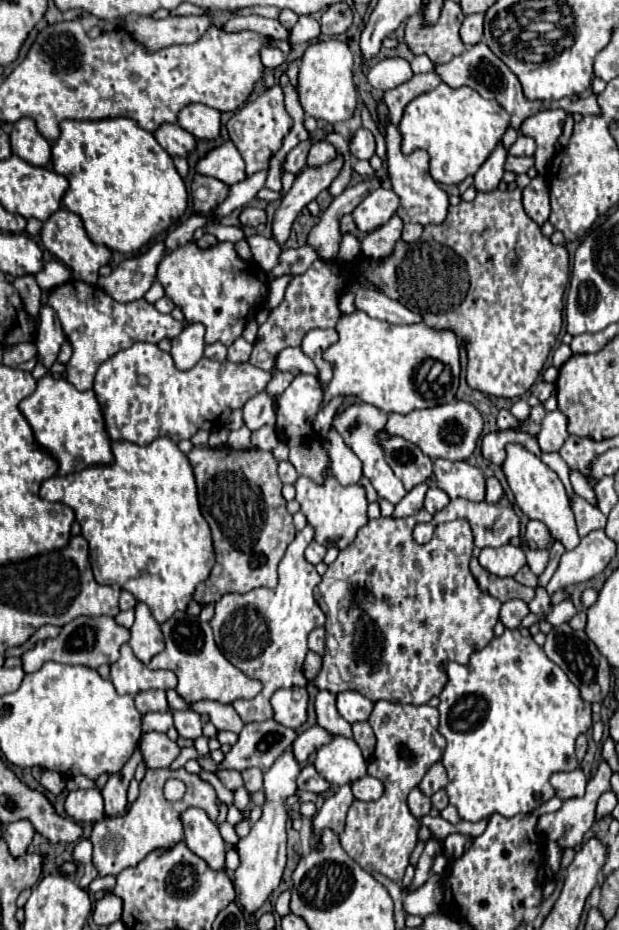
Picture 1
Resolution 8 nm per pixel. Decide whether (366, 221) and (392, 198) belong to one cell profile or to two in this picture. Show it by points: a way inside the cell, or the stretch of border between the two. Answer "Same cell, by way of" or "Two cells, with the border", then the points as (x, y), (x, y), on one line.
Same cell, by way of (382, 212)

